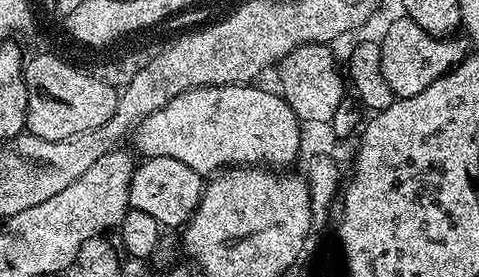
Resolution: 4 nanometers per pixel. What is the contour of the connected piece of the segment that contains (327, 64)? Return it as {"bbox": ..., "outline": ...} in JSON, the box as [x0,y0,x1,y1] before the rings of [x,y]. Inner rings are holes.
{"bbox":[278,44,346,123],"outline":[[[304,44],[284,56],[278,65],[280,94],[303,123],[331,123],[339,103],[346,95],[346,80],[332,50],[329,45]]]}

